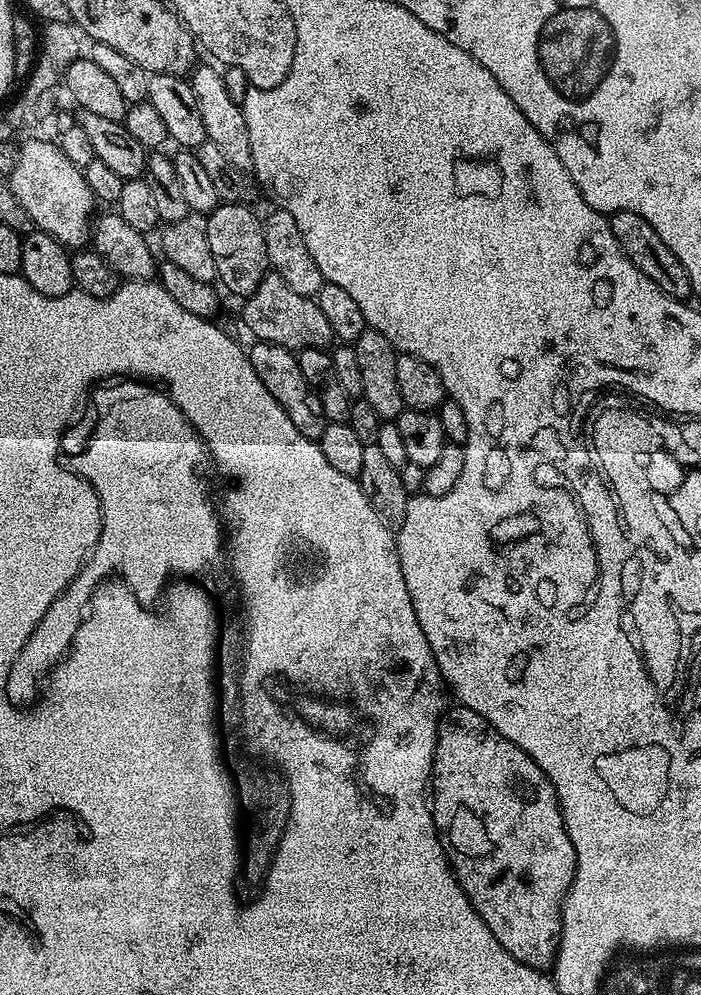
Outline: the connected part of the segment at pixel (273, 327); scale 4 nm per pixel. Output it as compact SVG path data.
M269 274L262 278L258 290L243 301L244 324L253 332L256 340L265 340L271 344L277 344L283 348L299 350L301 348L331 349L334 337L330 330L330 322L318 310L315 299L311 296L294 294L286 282L275 274Z

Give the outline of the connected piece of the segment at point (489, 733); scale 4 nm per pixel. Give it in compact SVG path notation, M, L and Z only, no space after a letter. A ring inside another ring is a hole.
M463 706L455 707L449 707L440 717L441 729L436 733L436 749L432 759L432 779L430 781L430 807L436 823L436 831L440 833L440 841L444 844L444 853L448 855L448 863L451 864L452 871L456 873L456 879L459 880L466 898L470 898L482 922L490 926L490 934L494 934L494 938L498 938L498 942L502 942L504 949L514 958L518 958L518 962L531 968L551 969L556 963L556 959L552 956L552 948L556 948L556 928L563 928L563 914L560 913L558 906L561 898L560 892L564 892L565 888L570 885L573 873L572 858L575 856L570 834L564 825L564 815L560 812L556 791L550 778L546 778L538 762L534 762L534 758L530 758L526 750L502 738L502 734L498 734L498 730L494 730L494 726L490 726L490 722L482 718L482 714L474 714L474 710Z

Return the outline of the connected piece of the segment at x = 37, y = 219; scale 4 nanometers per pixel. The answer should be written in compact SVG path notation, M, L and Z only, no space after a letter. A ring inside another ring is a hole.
M28 140L25 144L19 145L20 153L14 162L14 170L10 177L12 193L14 198L26 210L28 219L39 231L50 234L59 244L64 245L69 250L80 250L91 241L92 229L94 227L94 211L92 207L97 207L98 201L93 196L90 186L86 186L86 178L83 171L62 154L59 143L48 140Z

